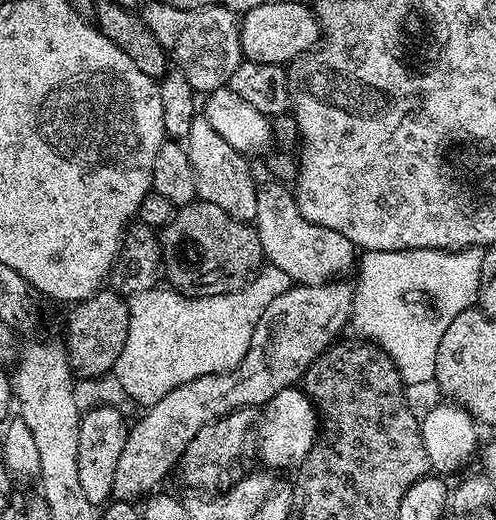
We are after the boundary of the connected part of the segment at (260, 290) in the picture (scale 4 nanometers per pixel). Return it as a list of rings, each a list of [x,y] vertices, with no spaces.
[[[267,264],[258,270],[258,274],[252,278],[242,289],[237,289],[235,293],[221,293],[220,295],[212,295],[211,297],[186,297],[183,293],[176,292],[175,289],[169,287],[155,287],[148,291],[140,291],[136,295],[128,298],[130,302],[130,314],[128,315],[128,339],[124,339],[124,351],[120,351],[120,359],[116,359],[112,370],[112,377],[118,380],[118,385],[141,407],[149,407],[160,403],[160,399],[164,399],[164,395],[168,395],[170,391],[176,391],[176,387],[180,387],[186,383],[192,383],[194,379],[208,375],[216,375],[217,373],[226,373],[229,369],[236,369],[244,359],[244,355],[248,351],[248,343],[252,343],[252,331],[256,331],[256,323],[260,323],[260,315],[264,315],[264,311],[270,303],[280,295],[284,295],[284,291],[288,291],[291,287],[291,279],[288,275],[284,275],[284,271],[280,271],[280,267]]]

